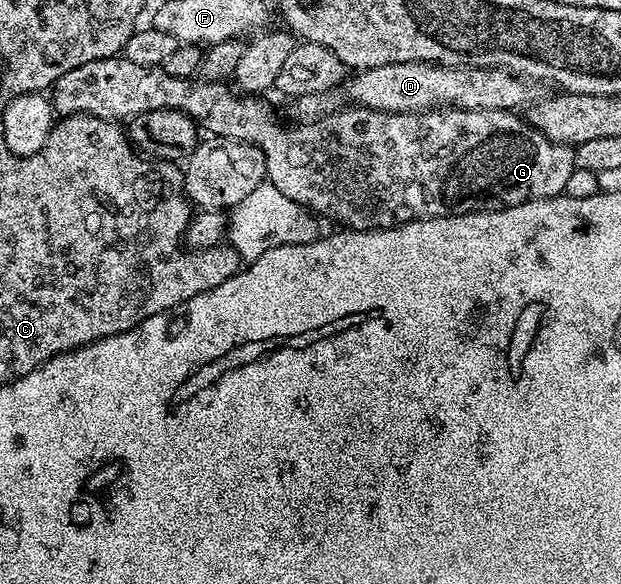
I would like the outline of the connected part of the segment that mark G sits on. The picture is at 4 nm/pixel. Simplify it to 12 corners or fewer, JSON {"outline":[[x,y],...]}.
{"outline":[[103,57],[60,115],[181,109],[349,229],[559,197],[574,149],[519,112],[260,95]]}

